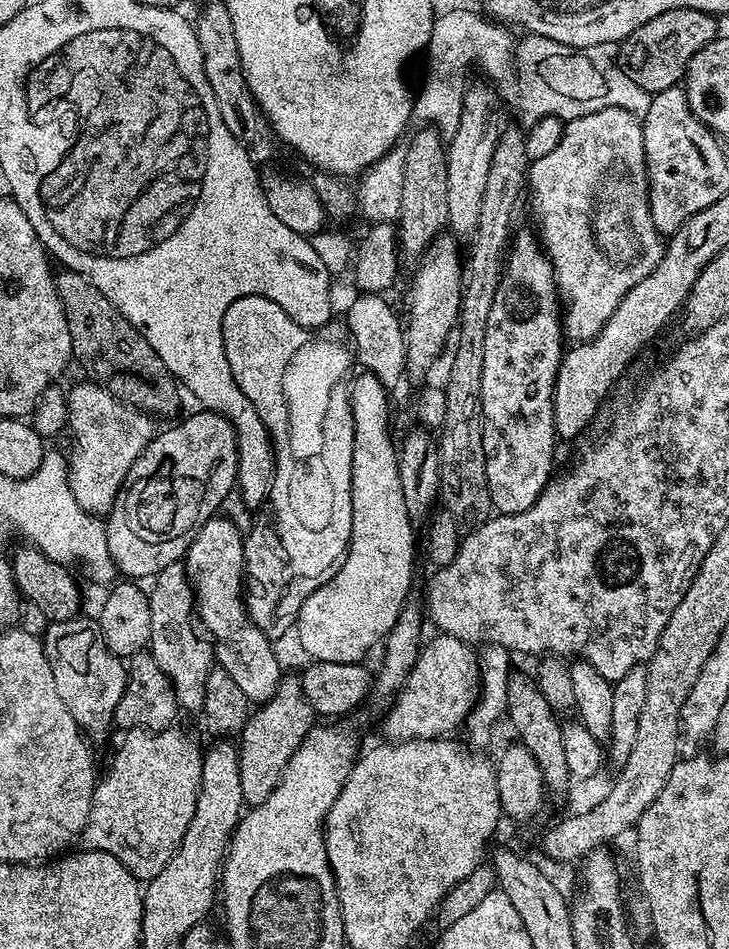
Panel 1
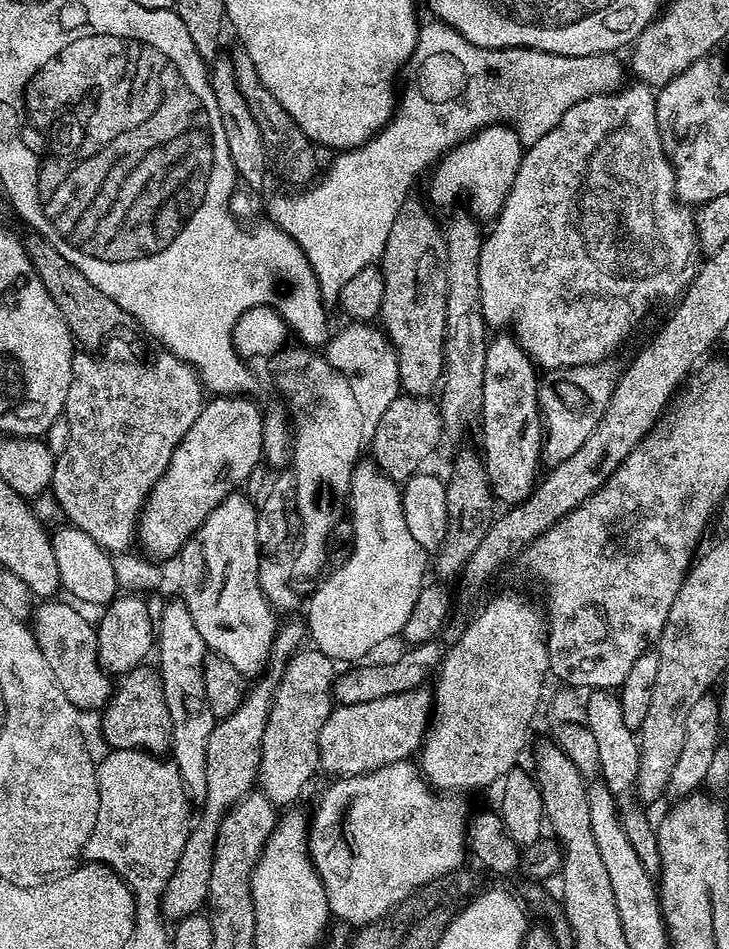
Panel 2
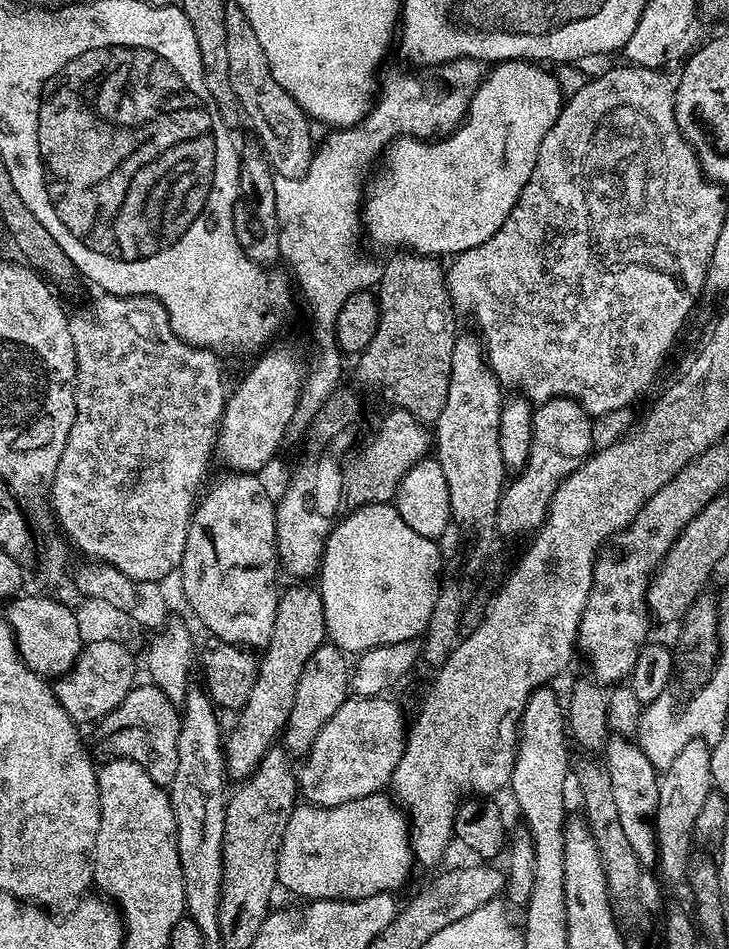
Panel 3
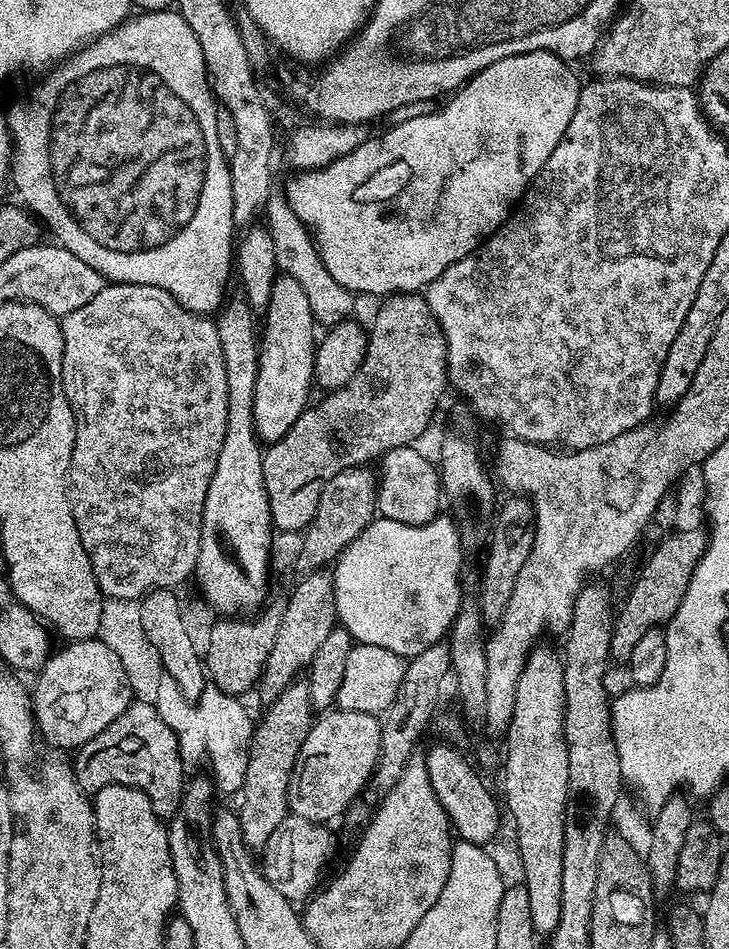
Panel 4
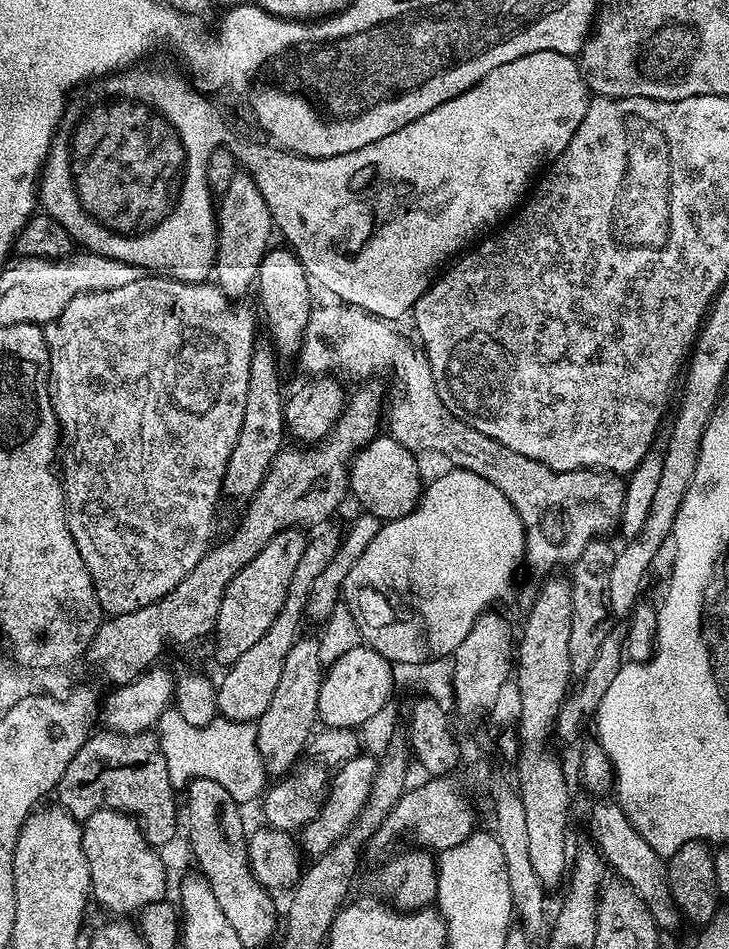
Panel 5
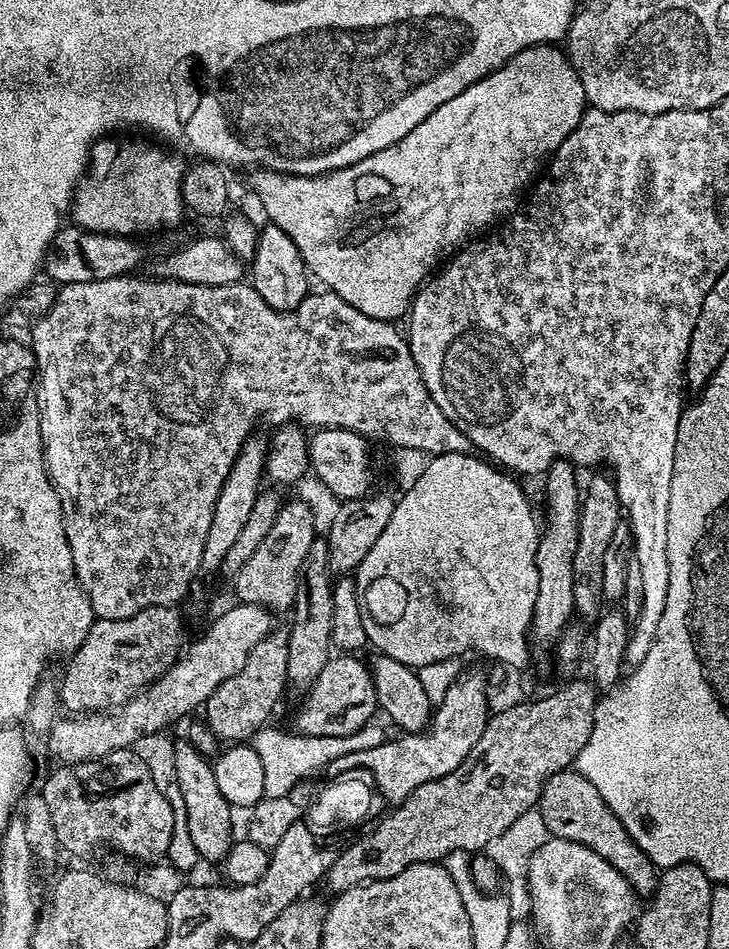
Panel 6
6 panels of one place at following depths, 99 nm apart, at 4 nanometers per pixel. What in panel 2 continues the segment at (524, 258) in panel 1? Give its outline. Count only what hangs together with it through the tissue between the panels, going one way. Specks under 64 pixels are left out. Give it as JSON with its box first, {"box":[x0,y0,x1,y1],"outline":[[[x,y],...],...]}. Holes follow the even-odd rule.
{"box":[479,334,544,506],"outline":[[[500,334],[489,343],[486,350],[486,374],[482,386],[482,406],[479,419],[484,420],[484,452],[482,459],[488,471],[488,482],[492,485],[492,495],[504,506],[522,504],[538,483],[536,471],[542,468],[544,447],[544,425],[540,418],[540,380],[538,369],[532,359],[524,353],[524,347],[512,334]]]}

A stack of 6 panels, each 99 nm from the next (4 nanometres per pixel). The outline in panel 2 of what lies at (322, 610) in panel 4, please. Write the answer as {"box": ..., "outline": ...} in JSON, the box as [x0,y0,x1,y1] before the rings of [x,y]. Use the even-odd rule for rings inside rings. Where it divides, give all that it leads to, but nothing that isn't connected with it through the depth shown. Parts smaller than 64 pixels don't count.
{"box":[160,623,306,922],"outline":[[[281,623],[277,627],[276,637],[272,643],[272,659],[264,675],[253,683],[256,684],[253,688],[251,685],[247,689],[242,706],[238,706],[234,714],[223,717],[217,722],[210,734],[210,743],[206,746],[206,798],[202,801],[201,807],[204,809],[200,812],[200,821],[197,824],[195,821],[191,825],[186,846],[182,850],[182,858],[178,858],[178,866],[162,894],[160,911],[164,913],[165,921],[175,922],[184,916],[197,915],[205,907],[210,866],[214,858],[214,846],[220,823],[239,800],[253,791],[257,783],[262,734],[266,730],[266,718],[270,714],[276,684],[282,678],[284,664],[292,653],[305,643],[305,640],[306,628],[303,623]]]}

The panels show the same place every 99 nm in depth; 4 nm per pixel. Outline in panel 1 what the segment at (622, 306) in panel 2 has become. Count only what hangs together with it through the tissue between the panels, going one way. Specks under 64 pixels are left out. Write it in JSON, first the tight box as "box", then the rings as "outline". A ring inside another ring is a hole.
{"box":[527,109,666,342],"outline":[[[624,109],[586,114],[564,125],[561,141],[544,158],[528,165],[527,191],[540,223],[538,236],[556,270],[556,287],[563,300],[562,331],[569,341],[587,342],[606,326],[628,291],[654,271],[666,249],[648,205],[648,167],[642,142],[643,123]]]}

